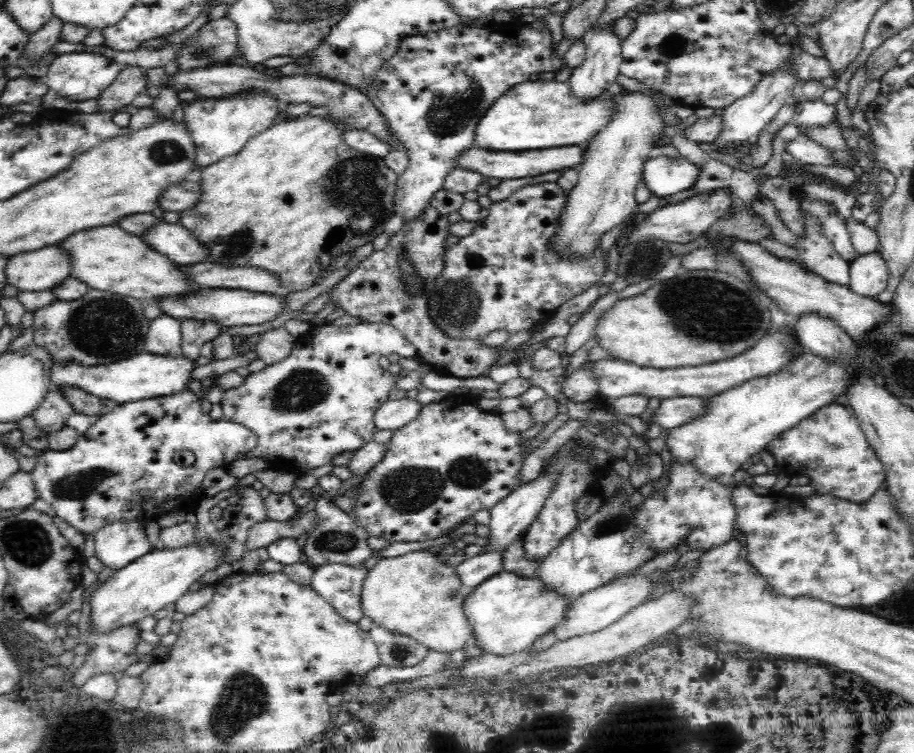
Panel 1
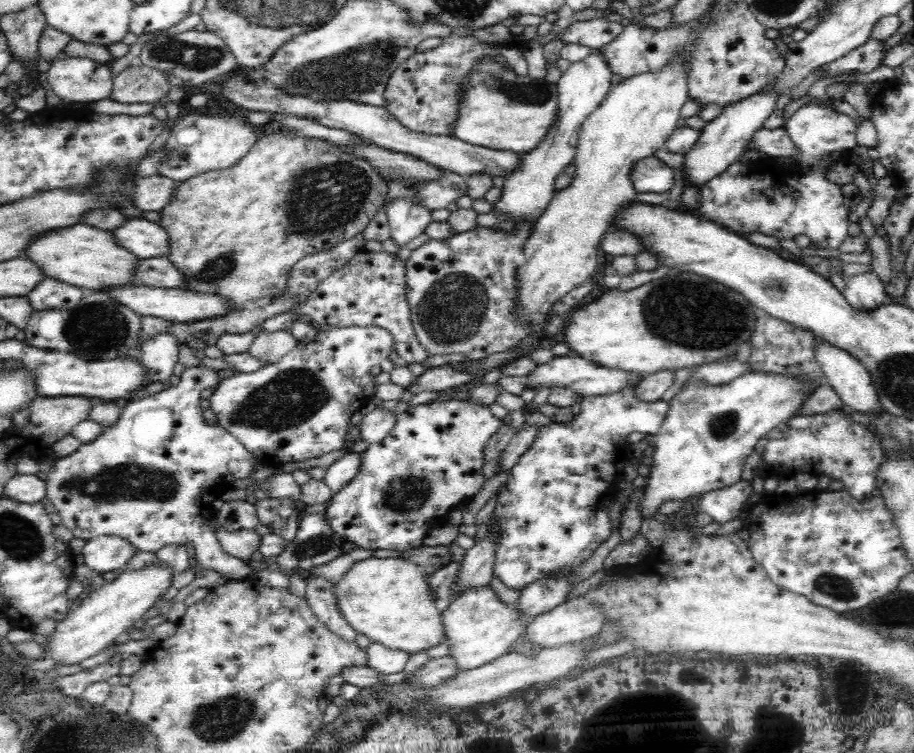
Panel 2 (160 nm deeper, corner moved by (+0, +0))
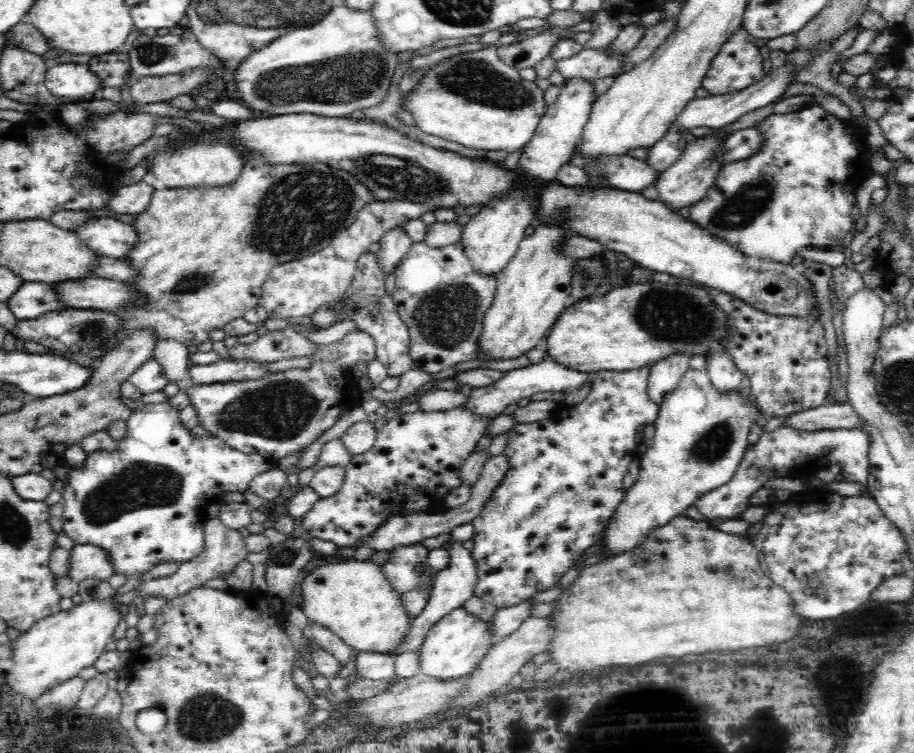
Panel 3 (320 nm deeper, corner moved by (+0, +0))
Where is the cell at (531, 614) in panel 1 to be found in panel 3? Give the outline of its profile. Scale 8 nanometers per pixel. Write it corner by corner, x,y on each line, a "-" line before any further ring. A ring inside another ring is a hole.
460,607
455,608
432,625
418,648
418,674
434,677
438,681
459,679
476,668
494,642
497,641
490,636
486,622
468,616

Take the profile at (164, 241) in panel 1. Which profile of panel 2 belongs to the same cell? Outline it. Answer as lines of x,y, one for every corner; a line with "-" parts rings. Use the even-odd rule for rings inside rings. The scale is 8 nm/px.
127,219
122,226
108,230
120,247
140,259
164,257
168,252
168,235
156,221

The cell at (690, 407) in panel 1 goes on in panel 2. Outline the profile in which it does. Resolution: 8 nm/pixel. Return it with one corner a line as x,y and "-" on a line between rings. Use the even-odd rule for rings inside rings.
629,383
619,392
612,392
608,395
584,396
581,397
581,410
579,414
574,415
573,419
568,422
552,422
549,425
538,426
538,434
532,440
530,446
520,456
516,464
509,471
507,480
502,482
500,487
494,493
496,500
488,522
486,522
486,537
492,537
497,548
495,549
494,566
492,566
492,576
496,576
506,587
513,590
526,588
534,581
555,575
560,571
569,571
575,569
584,559
590,558
594,554
594,549
598,548
602,542
606,542
612,534
612,523
610,523
609,510
615,502
620,487
621,480
624,478
624,468
633,459
631,448
628,448
628,436
633,432
642,432
642,434
656,434
660,428
661,422
666,419
669,405
665,401
644,401
635,397
635,390
638,388
636,383

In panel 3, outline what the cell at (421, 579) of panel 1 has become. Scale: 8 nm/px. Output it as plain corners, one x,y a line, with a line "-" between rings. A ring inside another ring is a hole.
364,561
329,563
302,573
298,585
298,607
308,622
330,630
356,652
384,654
408,632
412,620
404,611
400,592
392,589
380,565

